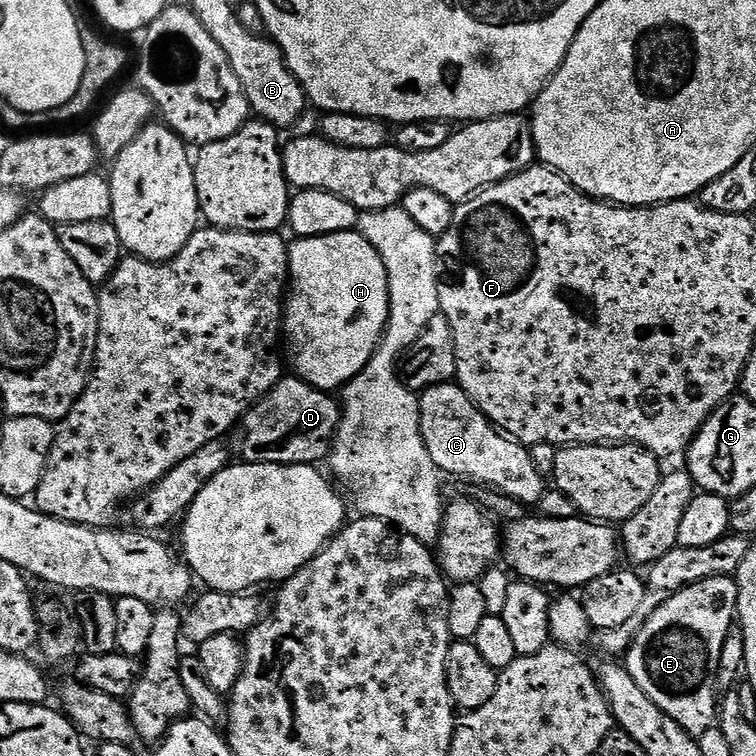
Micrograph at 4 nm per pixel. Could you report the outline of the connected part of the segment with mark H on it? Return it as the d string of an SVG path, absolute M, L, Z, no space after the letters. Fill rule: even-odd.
M353 230L339 232L338 234L326 234L325 236L306 236L293 239L288 250L288 274L290 277L290 291L286 296L282 336L286 341L286 356L290 361L291 371L293 368L296 371L293 373L299 379L305 380L310 386L321 388L324 392L343 389L344 385L349 384L370 362L370 358L376 353L376 347L380 345L380 339L384 337L384 330L388 326L390 294L388 293L386 266L378 254L378 250L374 250L374 246L370 246L368 239L359 230Z

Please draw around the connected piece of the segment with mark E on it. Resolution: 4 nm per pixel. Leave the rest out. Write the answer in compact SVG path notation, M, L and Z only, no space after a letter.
M711 576L697 584L686 586L678 594L674 594L654 614L648 616L648 621L640 626L640 632L632 640L626 653L626 667L628 673L642 686L650 702L658 706L686 734L700 737L706 734L718 720L718 685L716 675L718 674L718 662L722 658L722 642L726 642L726 634L737 619L736 603L738 602L738 586L735 579L730 576Z

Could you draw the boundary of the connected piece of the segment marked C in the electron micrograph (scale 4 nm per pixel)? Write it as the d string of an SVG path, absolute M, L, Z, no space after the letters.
M455 382L439 384L419 393L420 429L426 454L441 473L485 484L520 504L539 505L546 491L545 473L534 466L531 451L520 441L495 428L480 407Z

